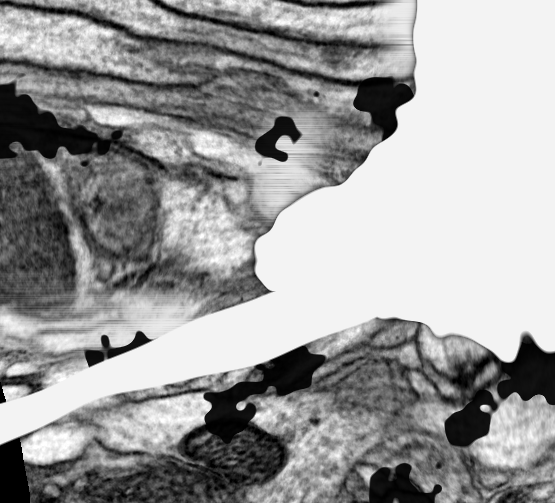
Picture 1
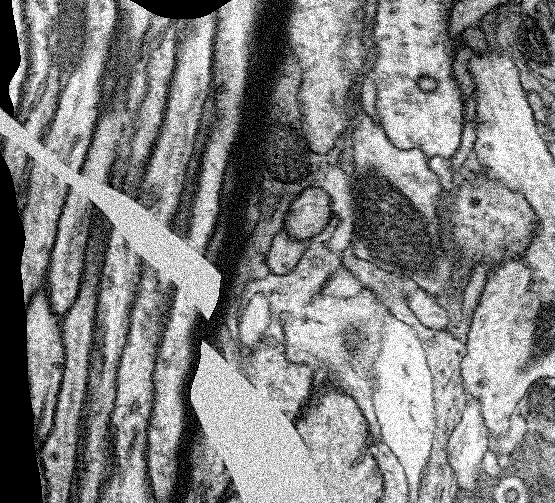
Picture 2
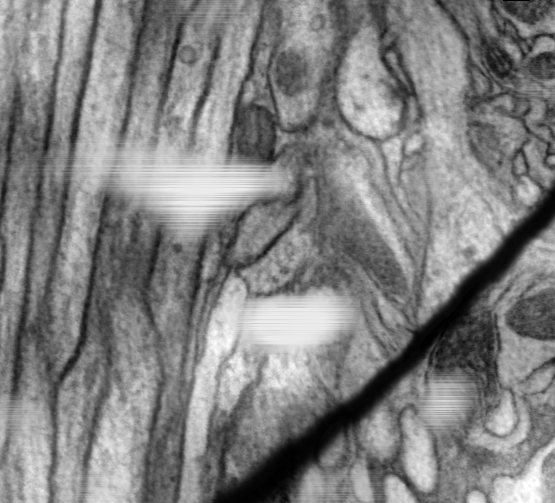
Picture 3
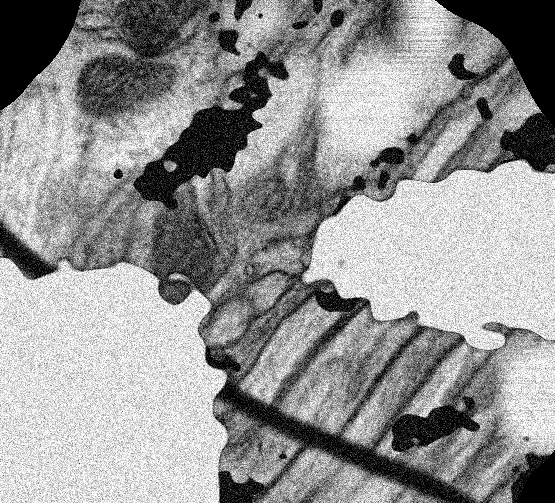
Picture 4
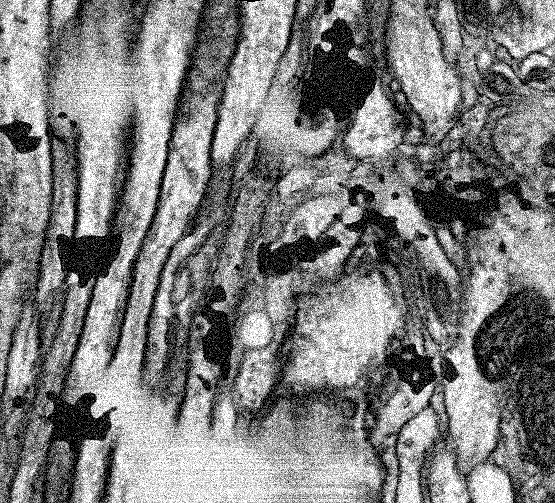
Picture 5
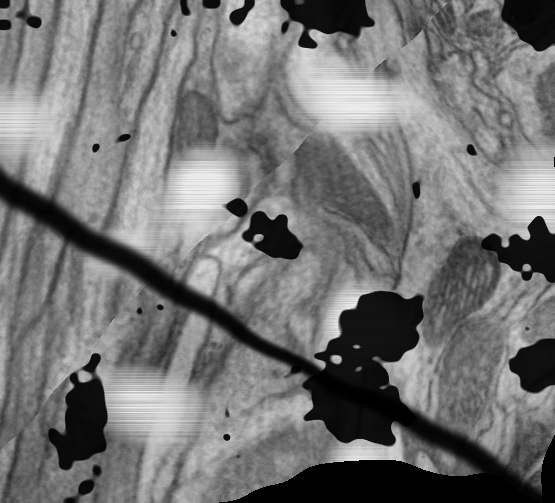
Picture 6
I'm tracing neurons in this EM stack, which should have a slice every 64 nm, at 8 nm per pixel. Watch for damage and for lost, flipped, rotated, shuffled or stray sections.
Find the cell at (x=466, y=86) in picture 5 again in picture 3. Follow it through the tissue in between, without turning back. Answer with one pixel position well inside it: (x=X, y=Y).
(x=481, y=83)

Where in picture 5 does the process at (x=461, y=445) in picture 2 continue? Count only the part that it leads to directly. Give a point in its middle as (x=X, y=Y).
(x=449, y=493)

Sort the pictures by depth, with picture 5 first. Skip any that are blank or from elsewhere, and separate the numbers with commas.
5, 1, 3, 6, 4, 2

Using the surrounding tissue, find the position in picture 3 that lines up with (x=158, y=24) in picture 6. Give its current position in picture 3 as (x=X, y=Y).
(x=212, y=39)

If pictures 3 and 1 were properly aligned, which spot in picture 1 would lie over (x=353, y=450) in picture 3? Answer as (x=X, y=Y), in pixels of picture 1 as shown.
(x=58, y=360)

